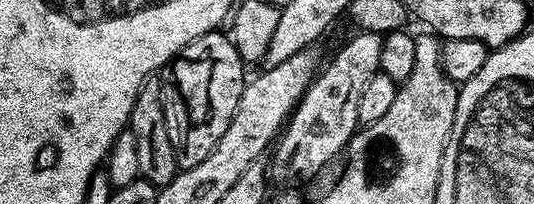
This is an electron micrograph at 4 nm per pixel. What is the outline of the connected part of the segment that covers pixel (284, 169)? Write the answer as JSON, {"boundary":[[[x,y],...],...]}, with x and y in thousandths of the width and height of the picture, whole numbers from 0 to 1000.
{"boundary":[[[676,152],[661,167],[665,181],[655,181],[633,240],[633,265],[620,289],[618,304],[609,304],[607,333],[590,373],[590,387],[573,436],[573,461],[558,495],[558,520],[552,525],[551,549],[543,564],[543,588],[536,598],[524,667],[519,676],[517,706],[511,716],[509,755],[513,775],[504,775],[502,789],[502,868],[507,892],[513,887],[573,887],[579,868],[588,868],[618,784],[624,779],[631,750],[639,755],[648,716],[655,706],[655,686],[663,676],[665,652],[670,647],[674,618],[670,608],[670,549],[674,544],[674,466],[682,466],[682,426],[689,426],[689,402],[697,392],[697,368],[710,358],[708,314],[712,309],[712,250],[715,245],[713,162],[680,162]]]}

